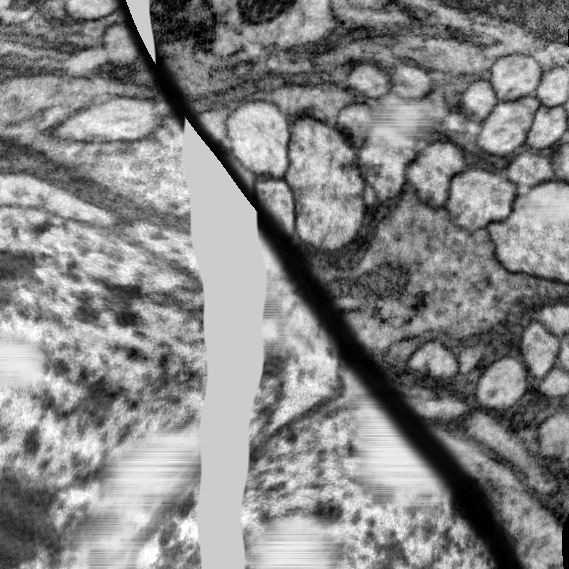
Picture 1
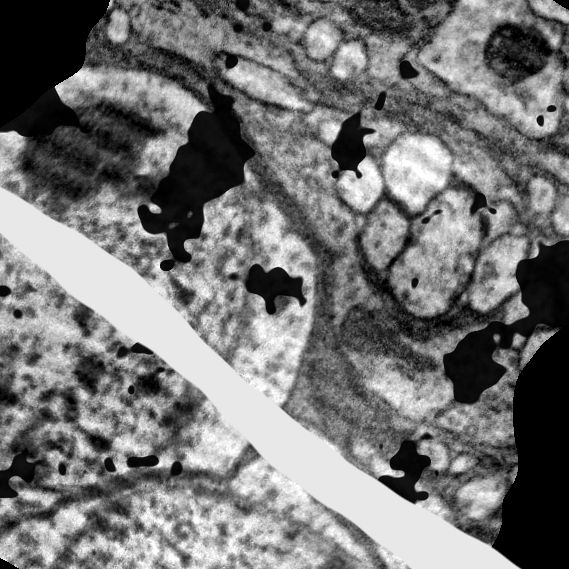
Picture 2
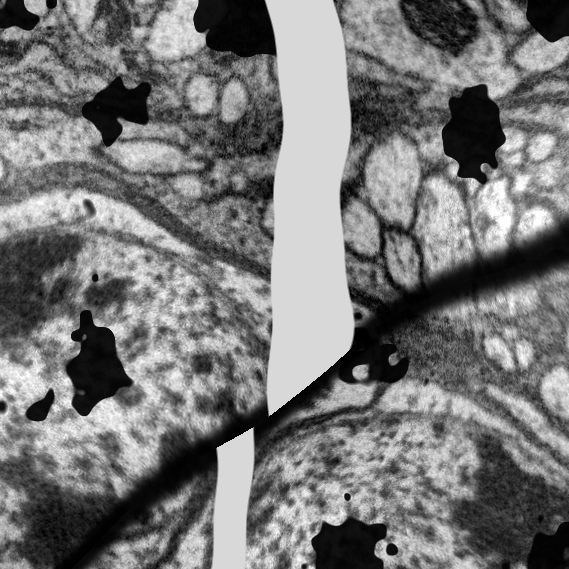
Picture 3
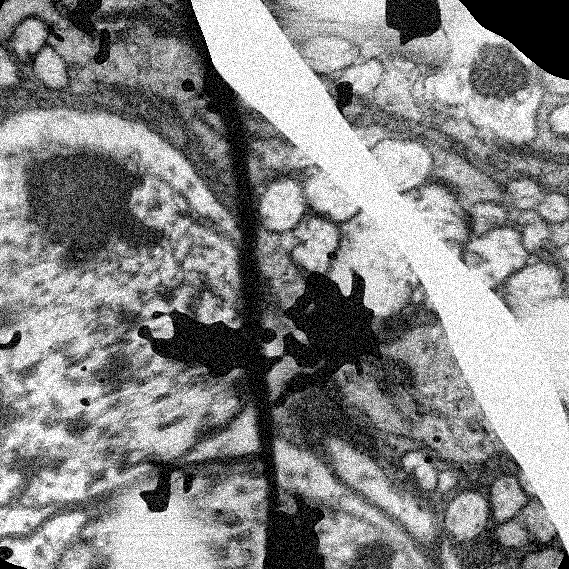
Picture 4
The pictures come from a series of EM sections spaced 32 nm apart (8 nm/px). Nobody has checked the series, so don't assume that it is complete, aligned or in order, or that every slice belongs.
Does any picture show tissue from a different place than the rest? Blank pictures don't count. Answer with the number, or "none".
none

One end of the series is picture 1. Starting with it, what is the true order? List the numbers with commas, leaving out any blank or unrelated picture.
1, 4, 2, 3

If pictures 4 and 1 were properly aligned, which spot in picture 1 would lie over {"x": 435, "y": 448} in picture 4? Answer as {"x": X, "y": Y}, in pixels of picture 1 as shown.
{"x": 446, "y": 332}

